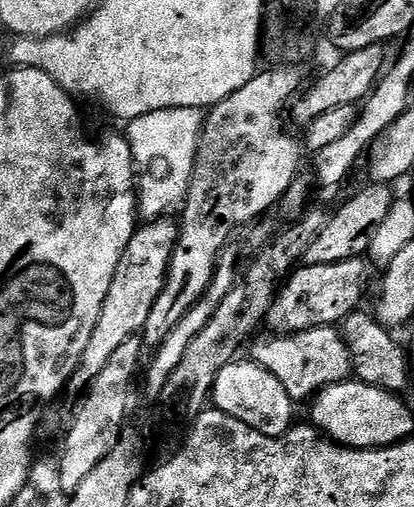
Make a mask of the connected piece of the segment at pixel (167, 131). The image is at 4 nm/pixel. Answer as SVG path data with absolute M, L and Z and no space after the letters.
M169 108L140 114L125 125L138 182L138 211L147 221L173 213L186 199L205 120L206 112L201 108Z

